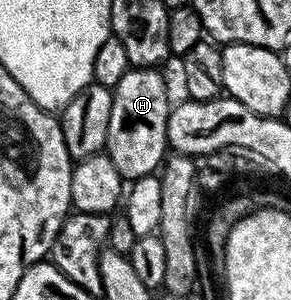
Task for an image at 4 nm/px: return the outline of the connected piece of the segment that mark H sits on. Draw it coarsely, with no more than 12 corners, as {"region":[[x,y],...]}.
{"region":[[156,68],[113,86],[104,152],[126,182],[167,157],[171,108]]}

